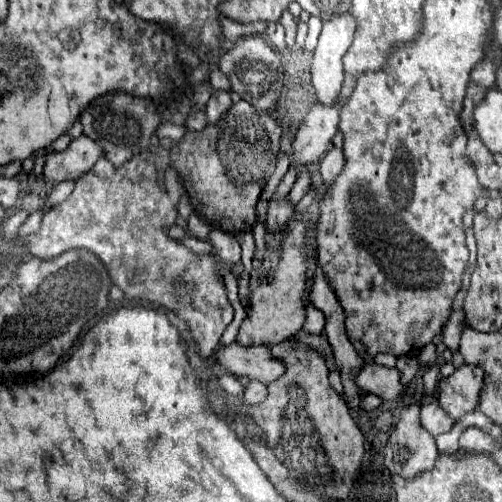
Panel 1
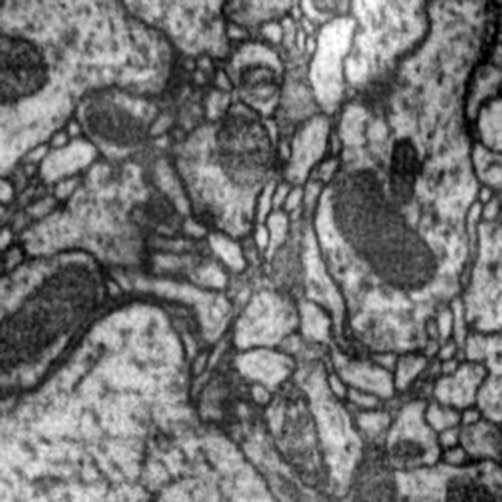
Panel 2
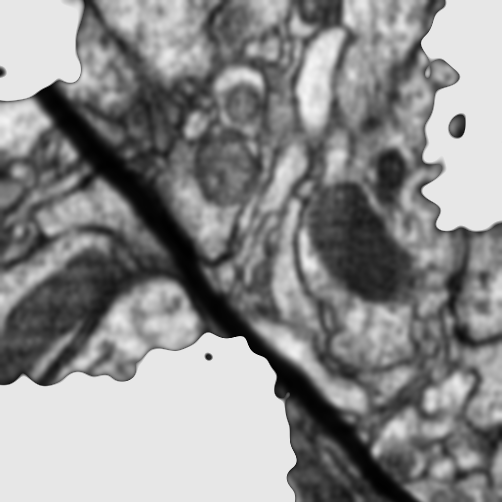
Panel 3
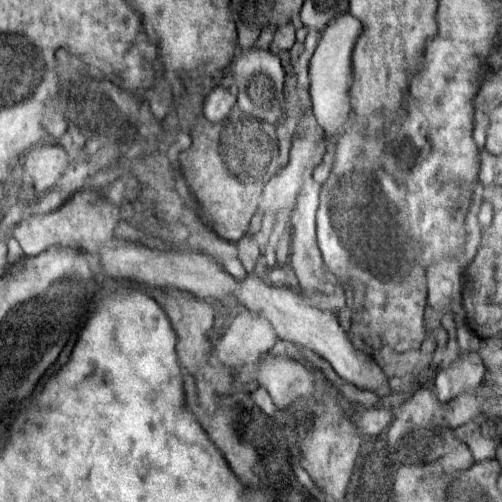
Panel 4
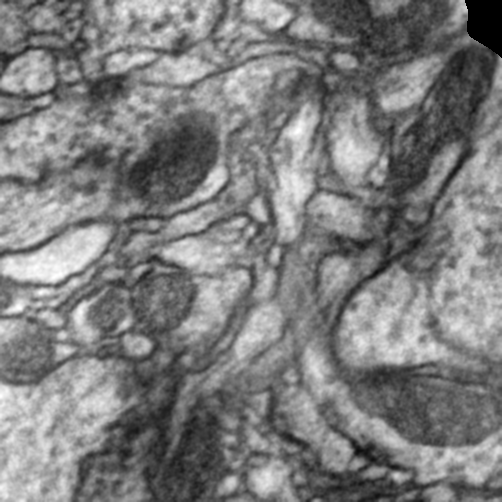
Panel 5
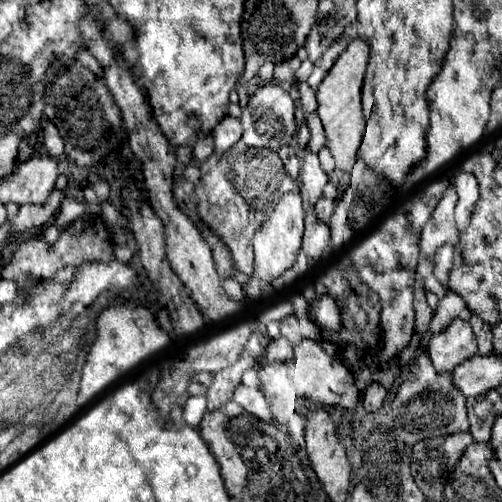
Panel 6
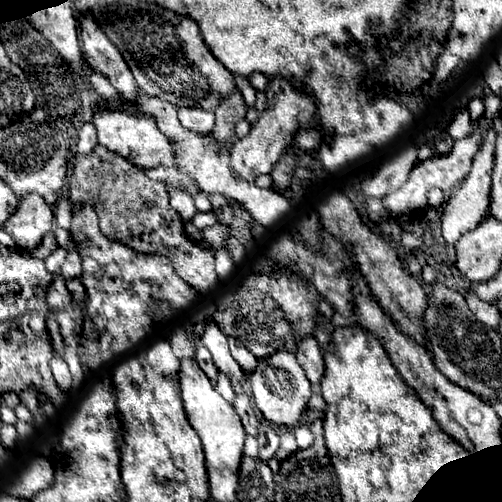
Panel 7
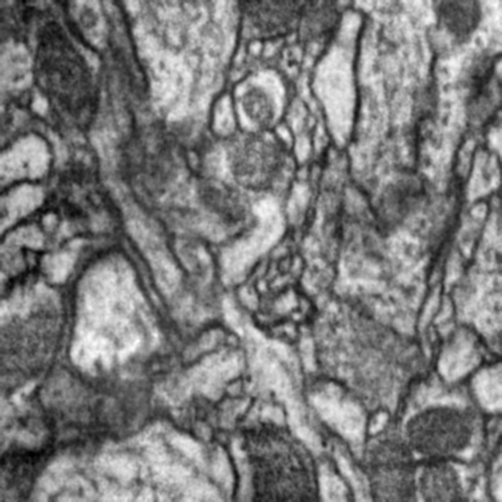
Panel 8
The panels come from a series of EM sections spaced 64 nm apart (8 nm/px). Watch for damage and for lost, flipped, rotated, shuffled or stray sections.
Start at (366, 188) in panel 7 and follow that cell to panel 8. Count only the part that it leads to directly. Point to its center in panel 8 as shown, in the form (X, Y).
(57, 261)

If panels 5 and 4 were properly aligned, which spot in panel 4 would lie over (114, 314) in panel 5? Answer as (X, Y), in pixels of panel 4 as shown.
(257, 100)

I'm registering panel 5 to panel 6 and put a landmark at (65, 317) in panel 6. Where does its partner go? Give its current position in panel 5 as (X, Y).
(374, 406)

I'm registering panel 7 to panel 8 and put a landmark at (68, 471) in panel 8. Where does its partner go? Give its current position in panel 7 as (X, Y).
(369, 0)

